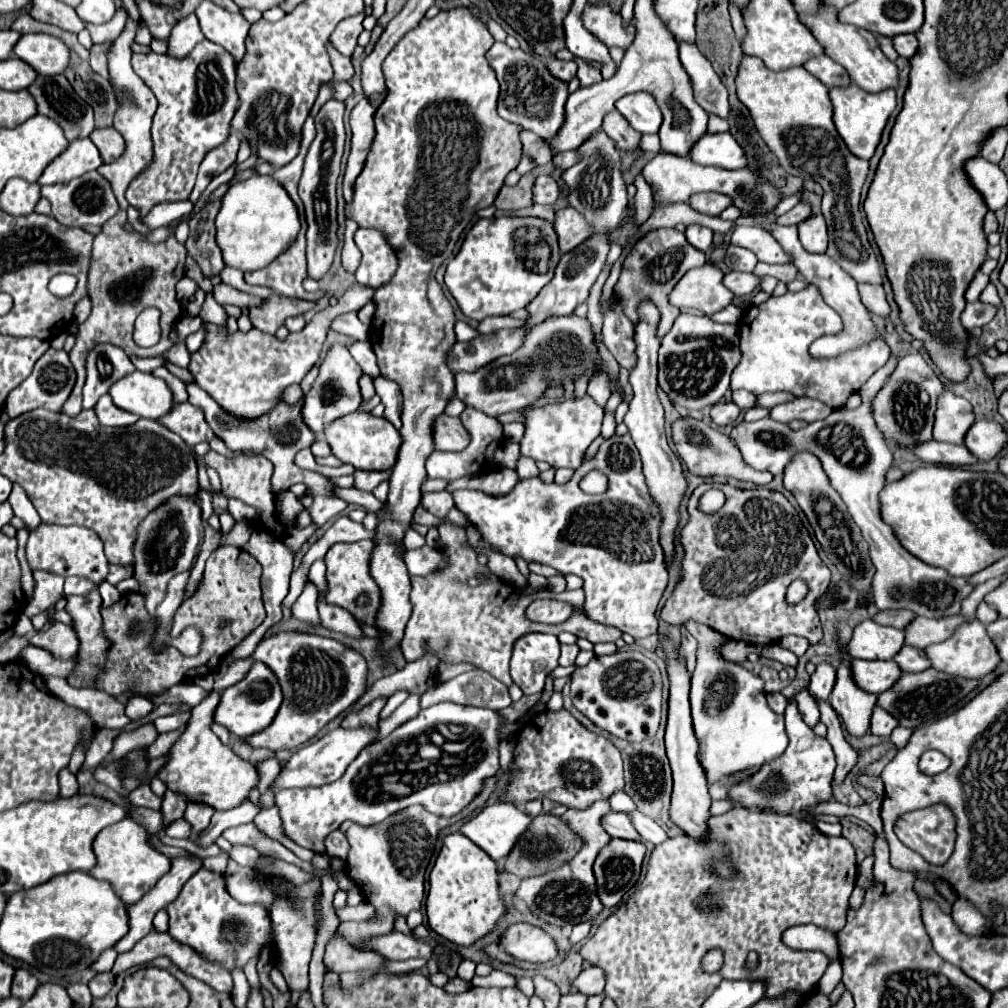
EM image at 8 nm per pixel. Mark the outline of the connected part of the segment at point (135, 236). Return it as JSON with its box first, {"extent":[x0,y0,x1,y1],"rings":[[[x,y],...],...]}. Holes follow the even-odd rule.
{"extent":[62,210,186,416],"rings":[[[124,210],[116,214],[116,218],[108,220],[102,228],[102,234],[96,236],[94,250],[92,250],[92,266],[88,274],[88,292],[92,300],[92,314],[90,318],[78,326],[76,346],[70,350],[70,360],[76,368],[76,386],[64,404],[62,412],[68,416],[76,416],[82,410],[82,386],[86,380],[86,356],[98,344],[114,344],[126,352],[126,356],[160,356],[172,348],[168,338],[172,324],[182,316],[182,308],[176,298],[176,282],[184,276],[184,260],[186,248],[176,242],[176,238],[168,238],[168,242],[150,244],[144,242],[144,236],[138,232],[126,232],[122,226],[126,222]],[[156,306],[162,312],[162,338],[152,348],[140,348],[132,340],[134,320],[138,314],[148,308]]]}

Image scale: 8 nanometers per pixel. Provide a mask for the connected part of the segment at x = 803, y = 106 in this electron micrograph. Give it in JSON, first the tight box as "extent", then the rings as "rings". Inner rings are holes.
{"extent":[735,56,882,284],"rings":[[[744,56],[735,78],[738,98],[748,106],[752,120],[776,154],[780,166],[792,176],[812,178],[824,188],[822,214],[828,224],[830,244],[826,254],[840,264],[856,282],[882,284],[880,262],[868,242],[866,226],[860,214],[860,190],[868,174],[868,160],[856,158],[840,138],[832,122],[832,102],[828,86],[804,68],[788,68],[774,72],[756,56]],[[818,128],[818,130],[814,130]]]}

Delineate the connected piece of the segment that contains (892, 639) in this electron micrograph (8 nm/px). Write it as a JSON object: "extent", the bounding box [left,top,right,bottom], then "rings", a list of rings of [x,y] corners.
{"extent":[848,620,904,660],"rings":[[[864,620],[854,628],[848,650],[862,660],[892,660],[904,646],[904,630]]]}

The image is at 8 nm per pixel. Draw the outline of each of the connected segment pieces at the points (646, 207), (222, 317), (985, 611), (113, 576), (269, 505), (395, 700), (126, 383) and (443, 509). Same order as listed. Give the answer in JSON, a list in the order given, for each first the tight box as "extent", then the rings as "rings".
[{"extent":[634,174,652,224],"rings":[[[638,174],[634,178],[634,186],[636,186],[636,195],[634,197],[634,206],[636,209],[636,216],[634,222],[636,224],[643,224],[650,218],[652,214],[652,190],[648,186],[648,182],[644,180],[642,174]]]},{"extent":[198,292,226,324],"rings":[[[212,292],[206,294],[206,300],[204,300],[198,316],[200,316],[204,322],[220,322],[220,324],[226,324],[226,312],[224,312],[224,308],[214,300]]]},{"extent":[976,602,998,624],"rings":[[[980,602],[978,604],[978,610],[976,610],[976,618],[982,622],[982,624],[990,624],[998,618],[998,612],[994,608],[990,608],[986,602]]]},{"extent":[108,566,134,586],"rings":[[[110,566],[110,572],[108,572],[108,582],[112,584],[112,586],[116,586],[120,580],[124,580],[124,578],[130,578],[134,574],[134,570],[132,570],[132,566]]]},{"extent":[206,450,280,532],"rings":[[[210,450],[206,454],[206,464],[216,468],[218,476],[220,476],[220,484],[222,484],[222,494],[228,498],[238,498],[254,508],[260,508],[260,522],[264,524],[264,528],[268,528],[270,532],[280,532],[280,524],[276,520],[276,504],[274,504],[274,494],[270,490],[270,478],[272,478],[272,462],[268,462],[266,458],[224,458],[220,454],[216,454],[214,450]]]},{"extent":[380,691,410,719],"rings":[[[398,691],[393,694],[387,700],[386,705],[382,709],[380,713],[380,719],[387,719],[395,711],[395,709],[409,697],[409,695],[410,694],[408,694],[408,692],[406,691]]]},{"extent":[110,370,174,420],"rings":[[[138,370],[116,382],[116,386],[110,390],[110,396],[112,402],[116,402],[116,406],[122,410],[150,420],[162,418],[174,406],[174,396],[166,382]]]},{"extent":[421,490,454,519],"rings":[[[446,490],[445,493],[422,492],[421,505],[434,516],[445,519],[448,512],[454,507],[454,501],[452,494]]]}]

